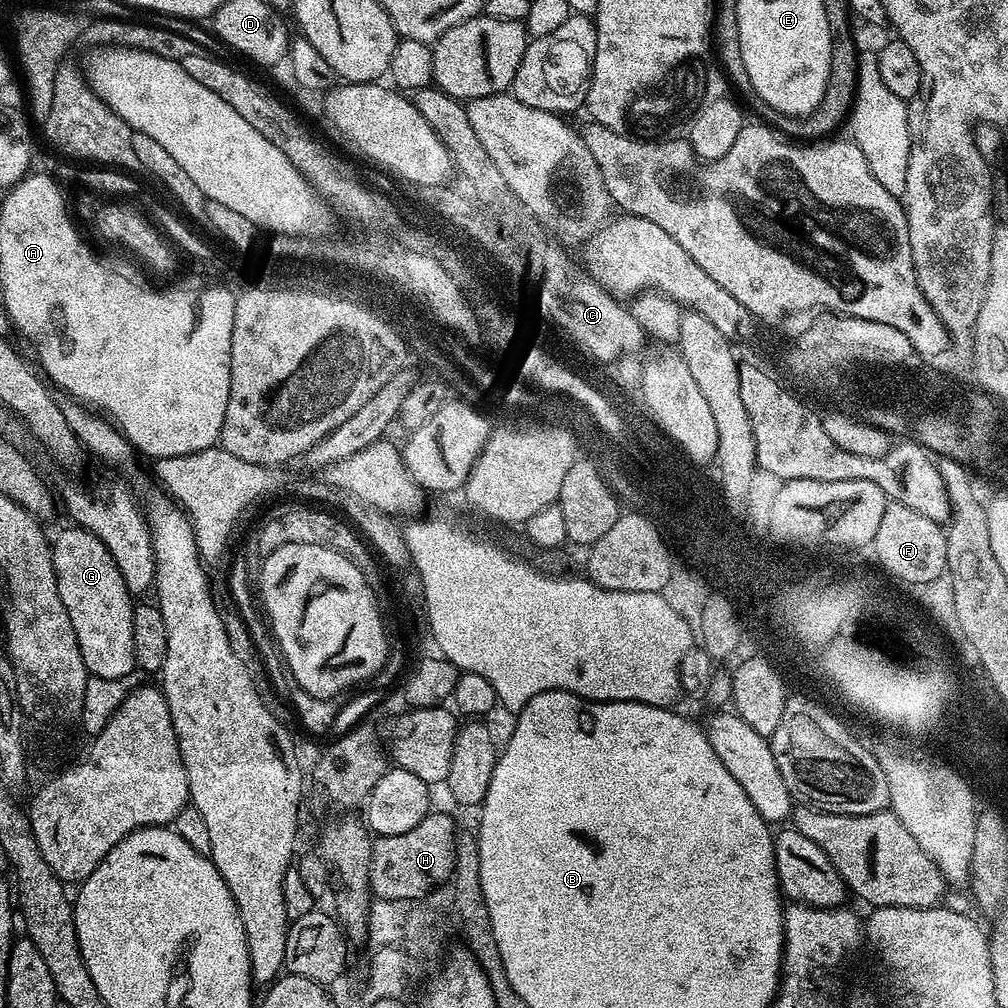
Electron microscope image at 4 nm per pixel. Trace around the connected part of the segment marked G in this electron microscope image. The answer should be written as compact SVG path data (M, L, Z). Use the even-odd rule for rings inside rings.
M67 526L61 530L57 536L51 541L52 561L54 562L54 574L58 578L58 595L62 597L62 606L66 606L66 614L70 614L70 626L74 626L74 638L78 638L78 650L82 650L82 662L86 662L86 670L89 677L97 676L106 679L121 679L124 675L129 675L137 669L134 652L134 596L128 591L126 582L122 578L122 570L118 570L118 566L114 562L114 558L110 554L110 550L106 550L106 546L98 539L93 532L88 532L85 528L77 528L75 526Z

